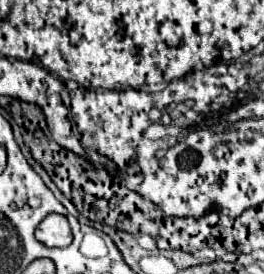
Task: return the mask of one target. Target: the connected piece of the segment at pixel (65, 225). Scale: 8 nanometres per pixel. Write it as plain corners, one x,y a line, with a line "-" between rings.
51,213
47,215
35,229
35,237
37,241
45,243
47,247
67,247
73,241
71,235
71,227
65,215
59,213

